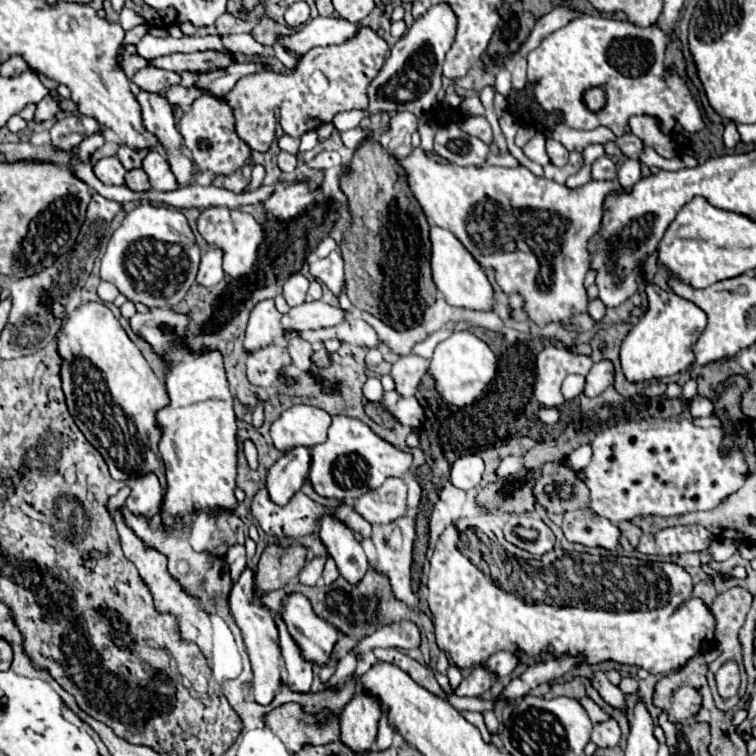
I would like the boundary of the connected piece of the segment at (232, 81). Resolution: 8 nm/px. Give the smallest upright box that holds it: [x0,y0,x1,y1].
[194,63,264,97]

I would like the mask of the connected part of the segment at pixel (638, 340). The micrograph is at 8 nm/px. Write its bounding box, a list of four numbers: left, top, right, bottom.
[620,283,706,381]

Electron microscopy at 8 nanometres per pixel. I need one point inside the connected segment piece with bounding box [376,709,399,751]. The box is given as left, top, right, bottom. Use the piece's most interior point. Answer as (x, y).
(385, 733)

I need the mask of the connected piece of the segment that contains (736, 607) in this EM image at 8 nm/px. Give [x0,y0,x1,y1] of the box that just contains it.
[706,587,752,713]

